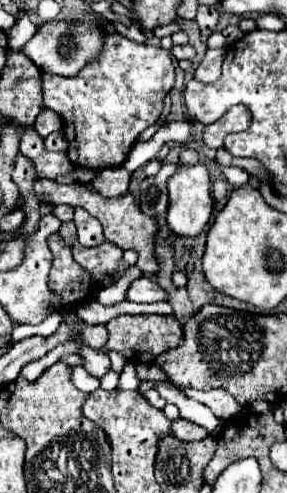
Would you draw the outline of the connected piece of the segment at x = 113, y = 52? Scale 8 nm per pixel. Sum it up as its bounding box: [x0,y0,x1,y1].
[43,35,175,171]

